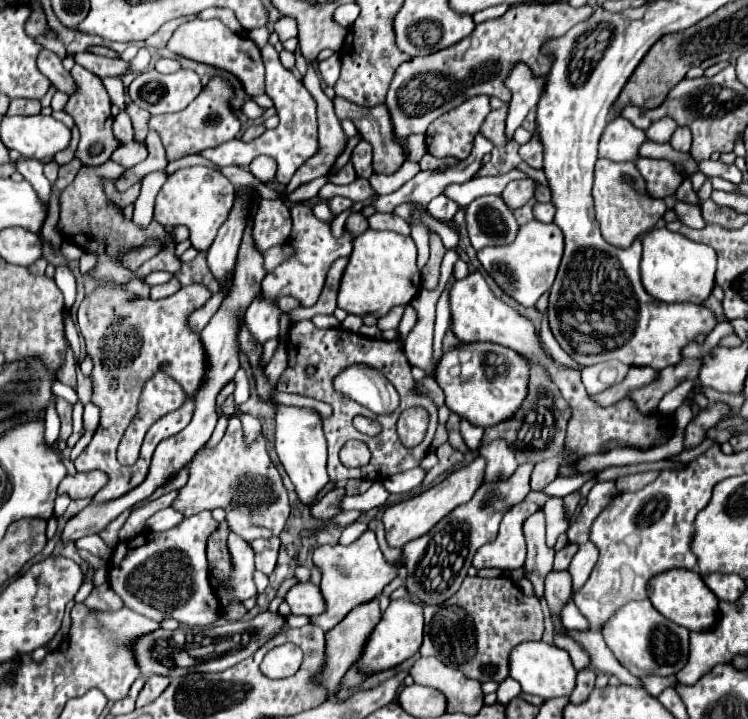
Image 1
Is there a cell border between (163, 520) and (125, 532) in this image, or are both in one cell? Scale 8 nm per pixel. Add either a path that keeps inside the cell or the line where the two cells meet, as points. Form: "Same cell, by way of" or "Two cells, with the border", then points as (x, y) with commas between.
Two cells, with the border (147, 530), (146, 523), (148, 522), (148, 519), (150, 519), (150, 517), (153, 517), (158, 511), (167, 509), (168, 507), (172, 507)

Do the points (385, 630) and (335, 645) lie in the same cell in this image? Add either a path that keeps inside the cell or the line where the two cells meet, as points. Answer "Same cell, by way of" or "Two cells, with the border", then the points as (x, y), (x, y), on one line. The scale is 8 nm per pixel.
Two cells, with the border (355, 664), (367, 643), (367, 638), (369, 638), (374, 627), (380, 622), (383, 613)

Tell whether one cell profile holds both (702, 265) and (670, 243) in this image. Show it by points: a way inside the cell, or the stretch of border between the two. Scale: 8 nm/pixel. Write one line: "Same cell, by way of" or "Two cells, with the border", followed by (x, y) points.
Same cell, by way of (685, 254)

